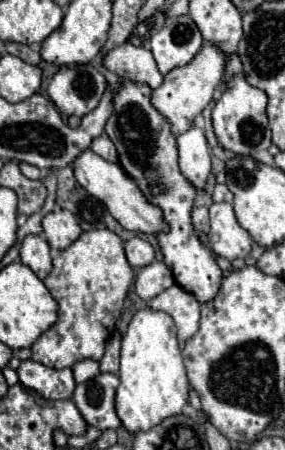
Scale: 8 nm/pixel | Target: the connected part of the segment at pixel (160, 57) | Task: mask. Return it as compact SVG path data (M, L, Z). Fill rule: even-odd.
M179 16L167 20L161 30L157 30L149 38L149 46L159 66L159 72L167 74L173 68L189 64L201 50L203 40L197 24L189 16Z

